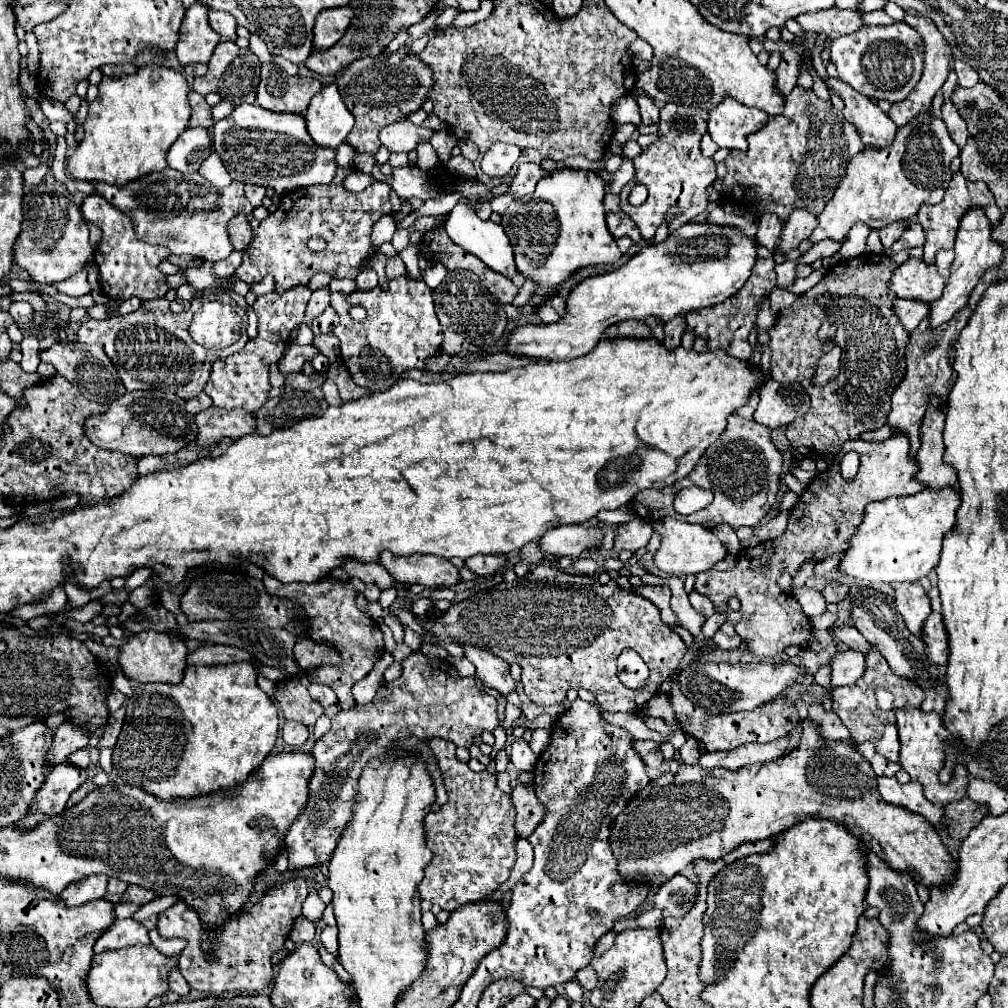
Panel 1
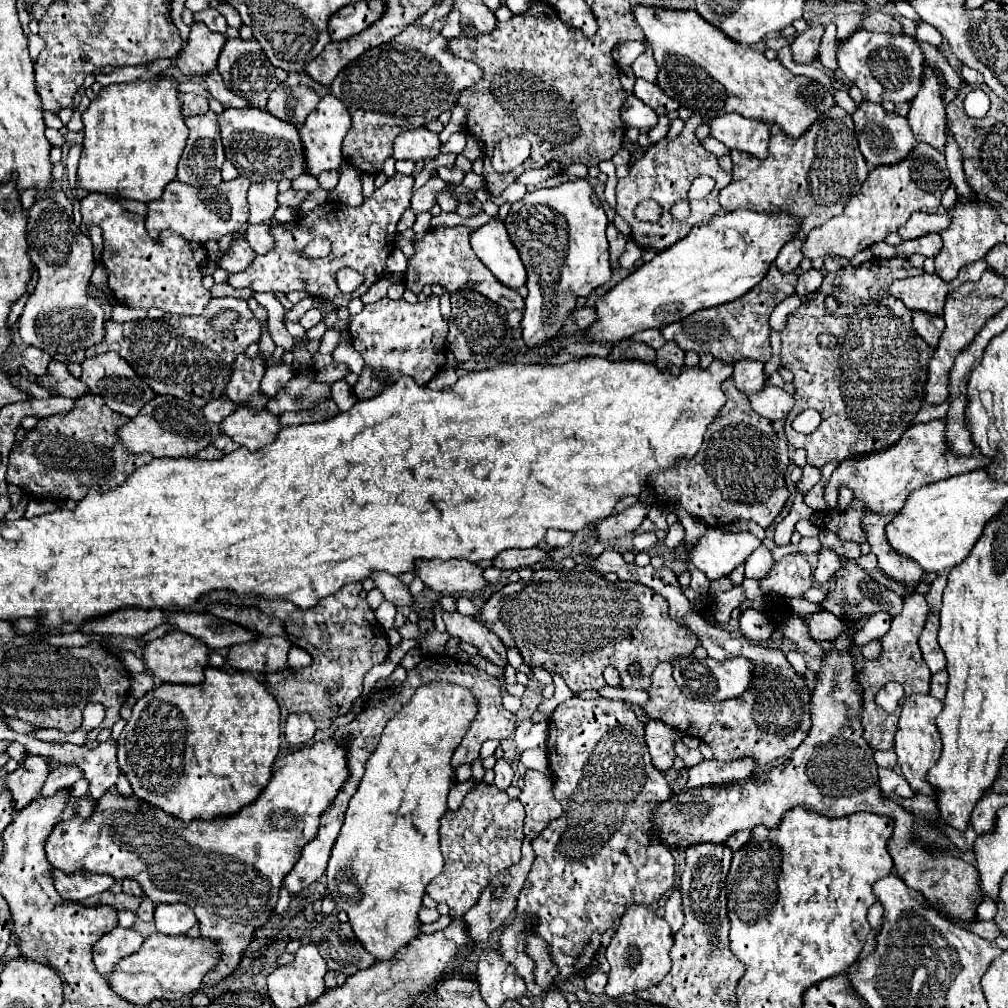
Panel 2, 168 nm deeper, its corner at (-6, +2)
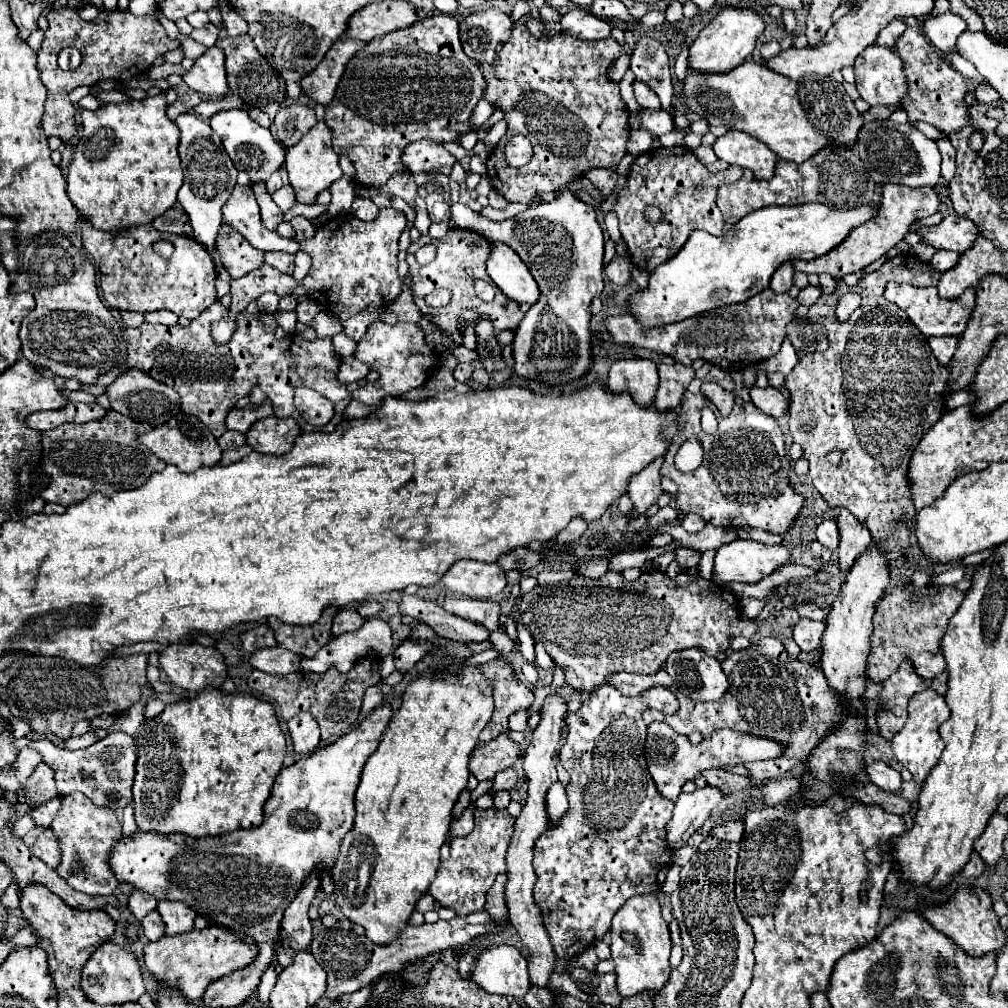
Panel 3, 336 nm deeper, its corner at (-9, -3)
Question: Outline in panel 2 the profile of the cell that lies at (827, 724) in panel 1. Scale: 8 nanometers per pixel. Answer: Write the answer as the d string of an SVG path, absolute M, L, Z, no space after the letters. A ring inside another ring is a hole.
M790 651L790 653L786 655L786 659L788 659L790 665L796 669L796 673L802 673L802 677L806 677L806 663L804 663L802 653L798 653L798 651Z

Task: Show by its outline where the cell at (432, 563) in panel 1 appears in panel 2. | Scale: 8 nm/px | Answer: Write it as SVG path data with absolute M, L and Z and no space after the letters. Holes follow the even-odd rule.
M464 559L416 561L414 573L436 593L478 591L484 587L482 567Z

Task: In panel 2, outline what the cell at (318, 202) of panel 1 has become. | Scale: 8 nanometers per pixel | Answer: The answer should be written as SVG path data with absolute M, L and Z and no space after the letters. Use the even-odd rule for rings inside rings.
M394 173L392 177L386 179L382 187L374 191L372 197L364 197L362 205L358 207L326 201L316 209L308 211L300 221L294 223L292 229L286 229L282 223L270 225L270 233L274 237L274 249L264 255L256 255L252 265L236 275L230 275L228 283L232 287L248 287L252 291L266 291L266 293L274 291L290 293L294 289L300 289L314 295L326 295L334 301L336 307L346 305L350 299L360 297L366 289L370 289L372 283L376 283L384 275L386 259L394 249L396 223L402 217L402 213L410 207L412 183L414 177ZM318 233L332 241L332 257L308 259L304 257L304 247ZM342 267L352 267L364 275L364 283L350 295L342 293L336 285L336 271Z

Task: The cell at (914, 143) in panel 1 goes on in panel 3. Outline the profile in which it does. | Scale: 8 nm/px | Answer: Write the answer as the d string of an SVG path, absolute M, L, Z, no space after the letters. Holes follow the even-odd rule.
M885 184L883 186L883 196L881 196L881 204L879 204L879 214L861 224L859 228L851 230L851 234L847 236L847 242L839 244L835 250L831 250L829 254L815 258L815 260L795 260L791 262L793 270L797 272L805 272L805 274L831 274L835 280L843 278L845 274L853 274L853 272L861 272L863 268L867 268L869 264L873 264L875 260L879 260L881 256L885 256L897 242L903 240L903 236L909 232L909 226L919 220L919 218L927 218L931 214L935 214L939 210L939 198L935 194L933 188L907 188L901 184Z

